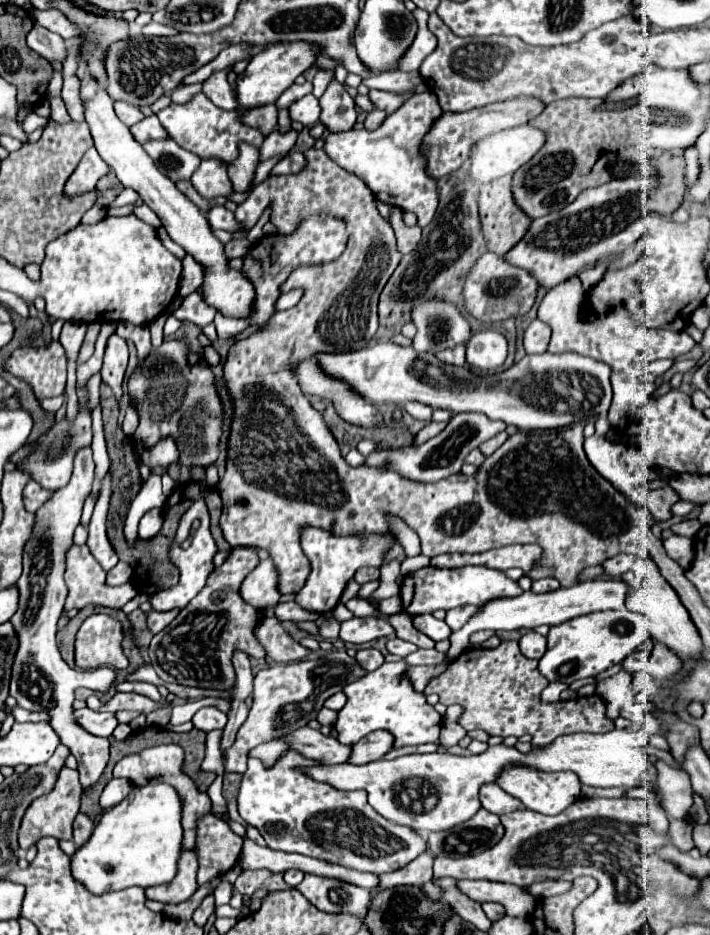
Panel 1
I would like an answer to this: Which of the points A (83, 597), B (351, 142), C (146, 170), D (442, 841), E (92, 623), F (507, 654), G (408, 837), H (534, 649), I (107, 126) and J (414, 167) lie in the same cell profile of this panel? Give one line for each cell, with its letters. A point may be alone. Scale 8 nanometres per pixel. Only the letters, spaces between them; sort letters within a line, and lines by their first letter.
A
B J
C I
D
E
F
G
H

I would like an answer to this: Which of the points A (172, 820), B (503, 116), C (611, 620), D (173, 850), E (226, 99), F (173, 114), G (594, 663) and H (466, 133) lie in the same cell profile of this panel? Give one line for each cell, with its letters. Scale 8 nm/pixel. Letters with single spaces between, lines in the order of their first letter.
A D
B H
C G
E
F

